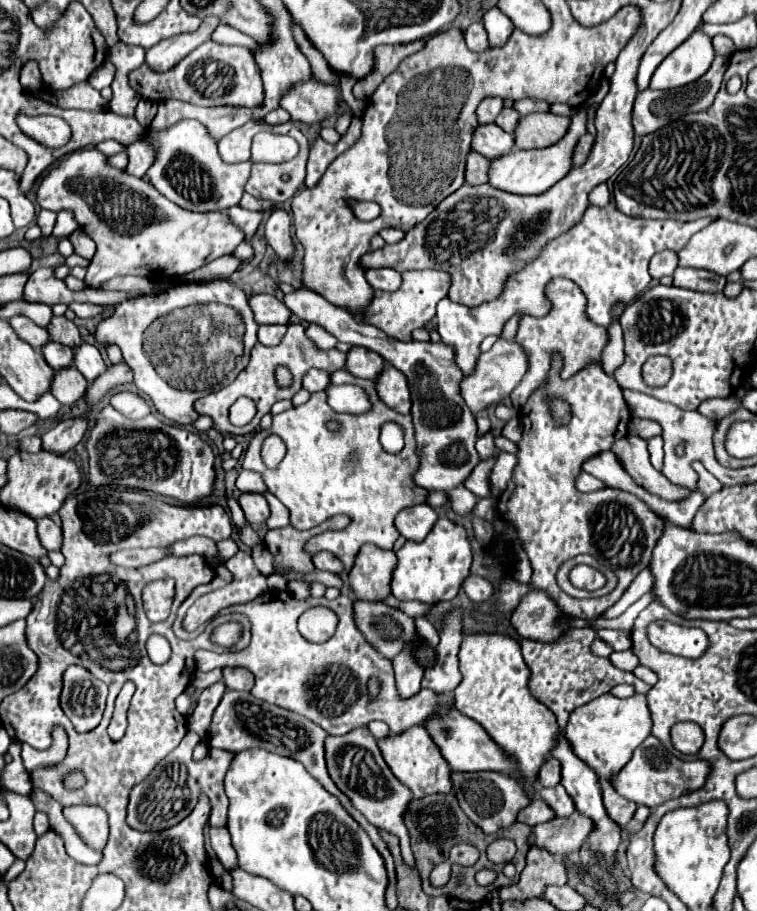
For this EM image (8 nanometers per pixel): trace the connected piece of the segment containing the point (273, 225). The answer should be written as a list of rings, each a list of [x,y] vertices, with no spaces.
[[[272,211],[272,215],[266,221],[266,239],[280,261],[290,263],[294,259],[294,241],[290,235],[290,217],[286,211]]]

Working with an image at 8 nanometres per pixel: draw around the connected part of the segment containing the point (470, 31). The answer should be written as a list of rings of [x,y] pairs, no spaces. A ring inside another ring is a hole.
[[[472,23],[466,31],[464,31],[464,39],[466,39],[466,45],[472,49],[472,51],[486,51],[490,47],[488,43],[488,35],[486,35],[486,29],[482,23]]]

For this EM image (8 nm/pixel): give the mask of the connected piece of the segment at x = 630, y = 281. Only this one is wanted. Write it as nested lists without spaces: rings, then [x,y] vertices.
[[[588,207],[582,221],[572,227],[572,231],[556,237],[548,247],[540,253],[540,257],[524,267],[520,273],[508,279],[508,287],[500,299],[482,303],[478,307],[464,307],[460,303],[452,303],[448,297],[438,303],[436,313],[436,329],[440,339],[446,345],[454,347],[456,365],[468,377],[476,369],[476,361],[480,357],[480,343],[488,335],[500,335],[504,323],[514,313],[524,315],[546,315],[550,311],[550,301],[544,295],[544,289],[550,279],[566,277],[572,279],[582,293],[586,295],[586,315],[592,323],[600,327],[610,327],[614,323],[612,307],[616,303],[632,303],[640,293],[650,287],[652,277],[648,273],[648,261],[654,253],[664,249],[680,251],[694,233],[708,227],[714,219],[704,217],[698,221],[652,221],[652,219],[638,219],[628,217],[608,207]]]

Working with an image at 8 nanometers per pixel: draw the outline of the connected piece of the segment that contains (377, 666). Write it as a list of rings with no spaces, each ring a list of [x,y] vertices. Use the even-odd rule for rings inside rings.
[[[270,589],[252,603],[230,607],[228,613],[244,613],[250,617],[250,645],[234,653],[214,653],[198,649],[198,671],[206,673],[216,667],[246,667],[256,675],[256,685],[252,687],[254,697],[276,703],[280,707],[288,707],[308,717],[314,723],[320,723],[330,735],[346,735],[358,727],[366,727],[374,719],[384,721],[390,727],[392,735],[400,735],[412,725],[424,725],[434,715],[442,715],[444,711],[454,707],[452,695],[442,695],[432,689],[420,689],[410,699],[402,699],[398,695],[390,659],[384,659],[358,631],[354,623],[354,601],[346,595],[340,595],[334,601],[328,601],[324,597],[300,601],[294,595],[288,595],[288,591]],[[316,605],[328,607],[338,615],[336,633],[328,639],[328,643],[322,645],[306,641],[296,629],[298,617],[306,609]],[[372,675],[380,677],[384,687],[376,703],[368,699],[368,679]]]

